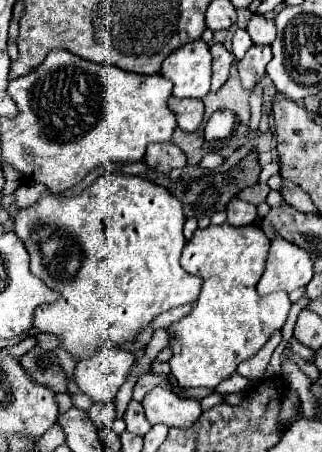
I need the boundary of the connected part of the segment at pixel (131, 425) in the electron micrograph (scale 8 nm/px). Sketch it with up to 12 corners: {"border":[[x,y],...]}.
{"border":[[129,402],[123,420],[127,432],[145,436],[151,428],[141,402]]}

